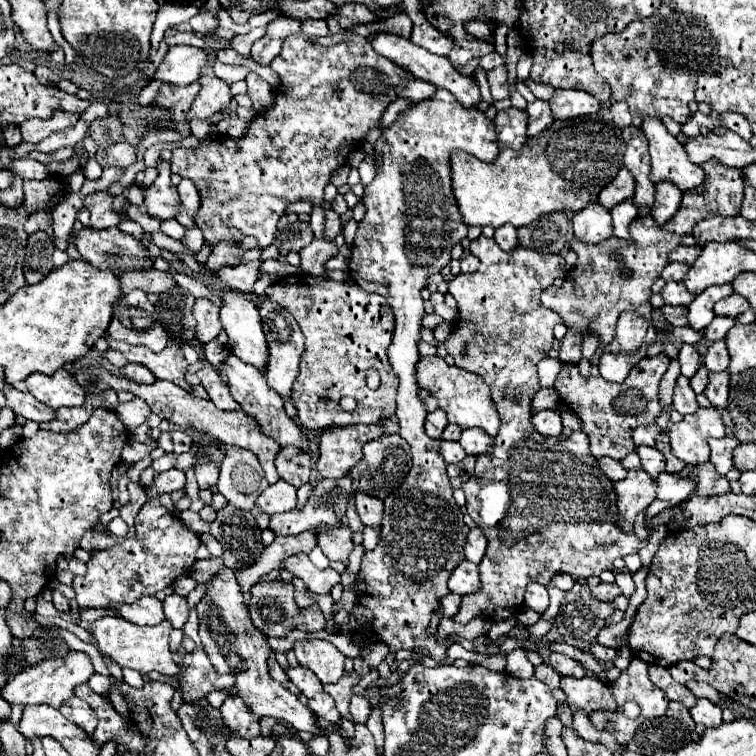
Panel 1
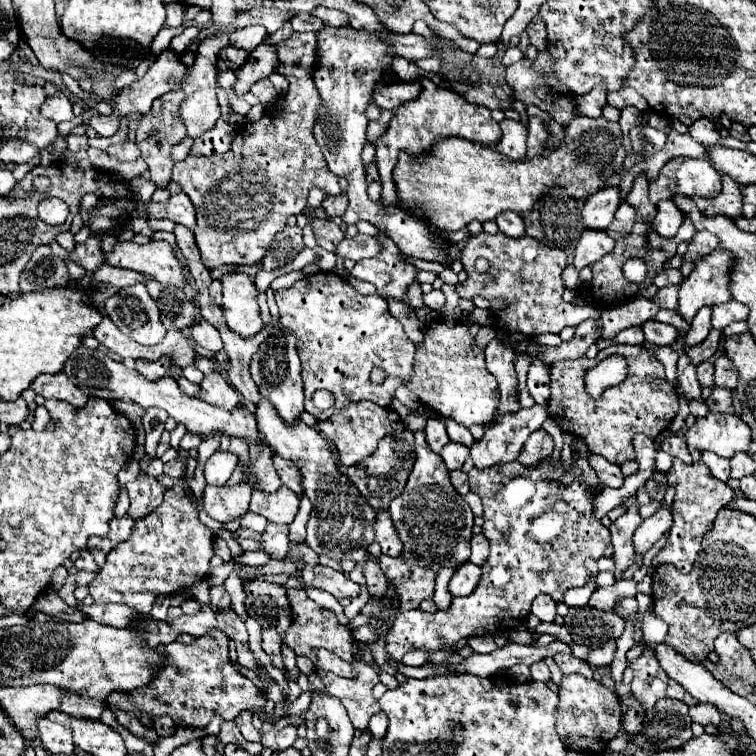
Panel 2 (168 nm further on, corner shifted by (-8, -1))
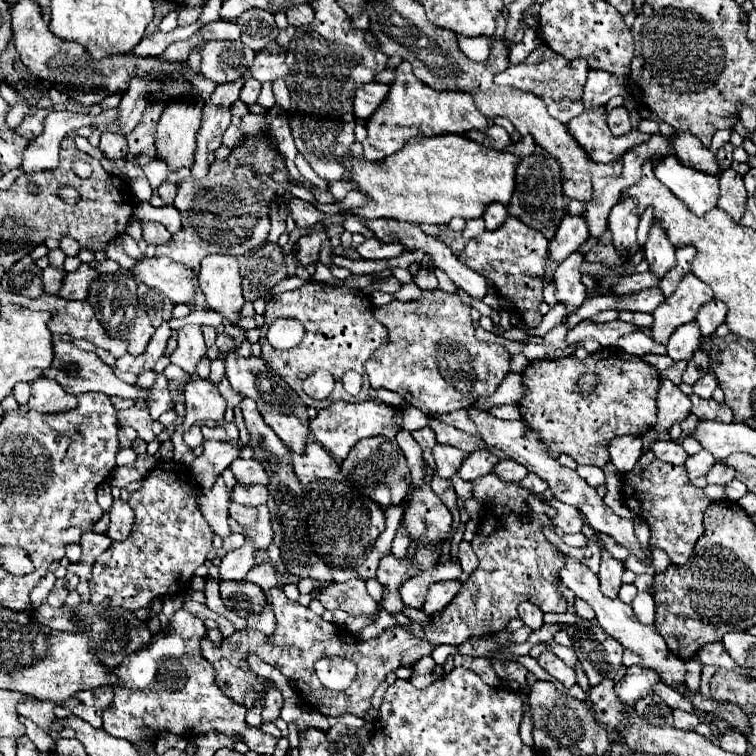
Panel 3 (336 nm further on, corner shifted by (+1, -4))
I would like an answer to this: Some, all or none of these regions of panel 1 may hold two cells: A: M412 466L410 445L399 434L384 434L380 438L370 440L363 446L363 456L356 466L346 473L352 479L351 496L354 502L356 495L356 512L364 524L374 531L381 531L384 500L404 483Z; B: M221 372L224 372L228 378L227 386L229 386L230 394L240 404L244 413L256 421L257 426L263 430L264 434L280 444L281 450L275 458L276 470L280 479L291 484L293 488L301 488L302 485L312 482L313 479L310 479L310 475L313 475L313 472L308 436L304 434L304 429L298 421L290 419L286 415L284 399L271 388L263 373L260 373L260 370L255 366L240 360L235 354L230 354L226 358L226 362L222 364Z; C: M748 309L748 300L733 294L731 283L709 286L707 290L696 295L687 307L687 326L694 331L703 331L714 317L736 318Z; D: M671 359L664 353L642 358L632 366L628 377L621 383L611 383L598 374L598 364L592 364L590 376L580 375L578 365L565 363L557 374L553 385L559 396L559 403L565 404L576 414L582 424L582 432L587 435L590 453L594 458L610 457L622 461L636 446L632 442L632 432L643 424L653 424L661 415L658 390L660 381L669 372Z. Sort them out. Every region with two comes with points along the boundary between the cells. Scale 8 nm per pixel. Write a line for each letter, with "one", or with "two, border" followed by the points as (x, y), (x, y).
A: two, border (355, 494), (363, 490), (383, 500)
B: two, border (281, 448), (295, 445), (308, 453)
C: two, border (732, 294), (720, 299), (712, 307), (715, 316)
D: one

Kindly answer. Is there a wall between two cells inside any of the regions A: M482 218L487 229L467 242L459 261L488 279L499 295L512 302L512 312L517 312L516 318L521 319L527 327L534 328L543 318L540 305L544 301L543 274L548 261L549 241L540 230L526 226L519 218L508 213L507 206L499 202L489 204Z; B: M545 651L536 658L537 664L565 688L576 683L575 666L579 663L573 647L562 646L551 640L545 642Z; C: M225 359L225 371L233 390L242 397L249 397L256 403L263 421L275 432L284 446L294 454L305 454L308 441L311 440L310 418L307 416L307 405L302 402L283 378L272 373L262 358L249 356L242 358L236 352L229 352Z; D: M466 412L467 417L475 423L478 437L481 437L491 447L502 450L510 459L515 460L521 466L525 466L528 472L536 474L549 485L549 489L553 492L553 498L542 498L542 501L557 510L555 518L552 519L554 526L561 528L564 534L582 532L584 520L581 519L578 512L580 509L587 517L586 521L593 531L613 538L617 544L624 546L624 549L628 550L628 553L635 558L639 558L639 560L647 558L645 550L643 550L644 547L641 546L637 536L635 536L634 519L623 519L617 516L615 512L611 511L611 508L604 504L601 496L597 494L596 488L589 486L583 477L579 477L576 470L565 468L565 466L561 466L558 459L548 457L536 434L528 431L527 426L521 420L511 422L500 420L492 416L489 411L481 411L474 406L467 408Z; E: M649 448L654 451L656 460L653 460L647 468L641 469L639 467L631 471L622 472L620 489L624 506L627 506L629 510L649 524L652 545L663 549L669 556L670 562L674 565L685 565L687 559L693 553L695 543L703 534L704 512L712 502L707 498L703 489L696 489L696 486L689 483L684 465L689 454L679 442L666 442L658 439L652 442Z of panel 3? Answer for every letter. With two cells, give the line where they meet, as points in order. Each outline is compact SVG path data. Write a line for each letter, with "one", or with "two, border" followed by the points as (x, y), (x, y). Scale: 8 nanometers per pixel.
A: two, border (508, 213), (496, 228), (486, 230)
B: two, border (545, 649), (554, 652), (573, 668)
C: one
D: two, border (553, 498), (573, 505), (578, 509)
E: two, border (656, 460), (659, 459), (683, 465)

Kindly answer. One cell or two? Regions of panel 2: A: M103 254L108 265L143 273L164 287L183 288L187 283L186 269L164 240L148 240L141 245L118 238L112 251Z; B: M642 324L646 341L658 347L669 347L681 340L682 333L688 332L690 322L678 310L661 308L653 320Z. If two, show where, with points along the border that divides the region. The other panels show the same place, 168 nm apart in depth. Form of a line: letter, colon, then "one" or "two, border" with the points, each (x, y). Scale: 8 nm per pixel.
A: one
B: two, border (653, 320), (671, 324), (682, 332)

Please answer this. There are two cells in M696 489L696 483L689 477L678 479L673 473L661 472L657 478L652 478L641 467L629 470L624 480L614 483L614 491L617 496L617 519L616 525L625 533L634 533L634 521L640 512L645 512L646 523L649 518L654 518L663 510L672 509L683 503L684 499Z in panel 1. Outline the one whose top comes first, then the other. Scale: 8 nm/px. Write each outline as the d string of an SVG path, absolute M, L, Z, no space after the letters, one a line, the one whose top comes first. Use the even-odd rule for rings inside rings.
M641 467L629 470L624 480L619 480L619 482L614 483L618 509L615 524L618 525L618 527L621 527L623 532L630 534L634 533L634 518L636 518L637 514L640 512L645 512L651 502L655 501L656 490L656 479L652 478L652 475L648 475Z
M661 472L656 478L657 490L655 501L645 510L646 523L663 510L672 509L683 503L684 499L696 489L696 483L689 477L678 479L673 473Z

